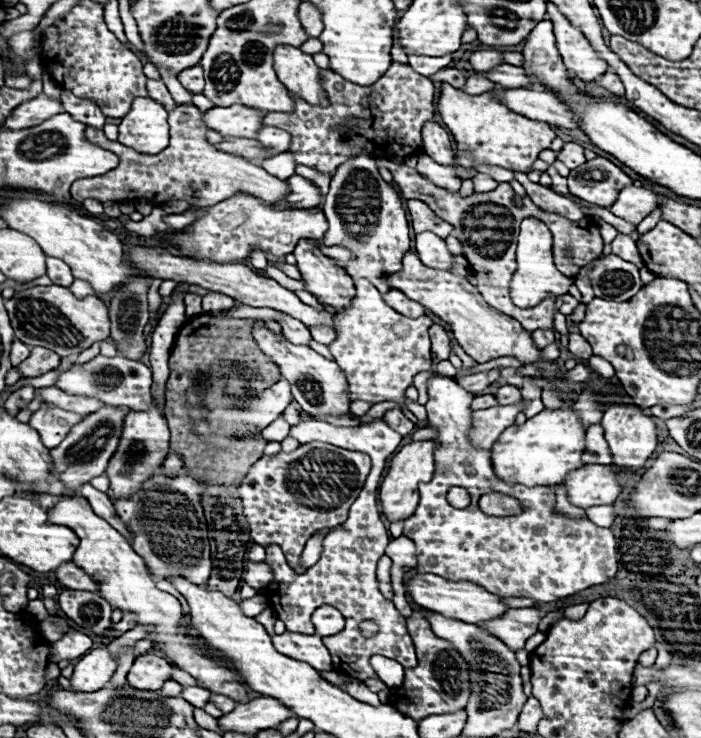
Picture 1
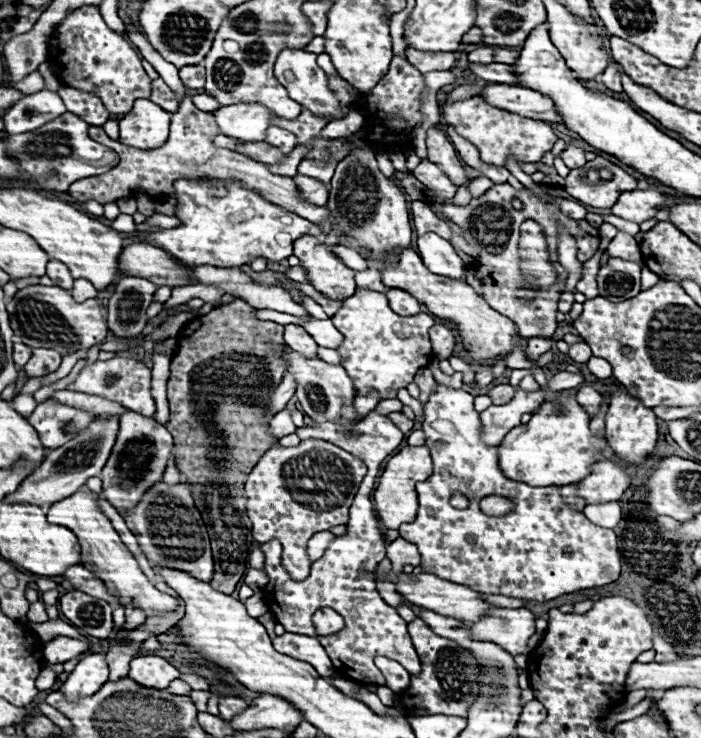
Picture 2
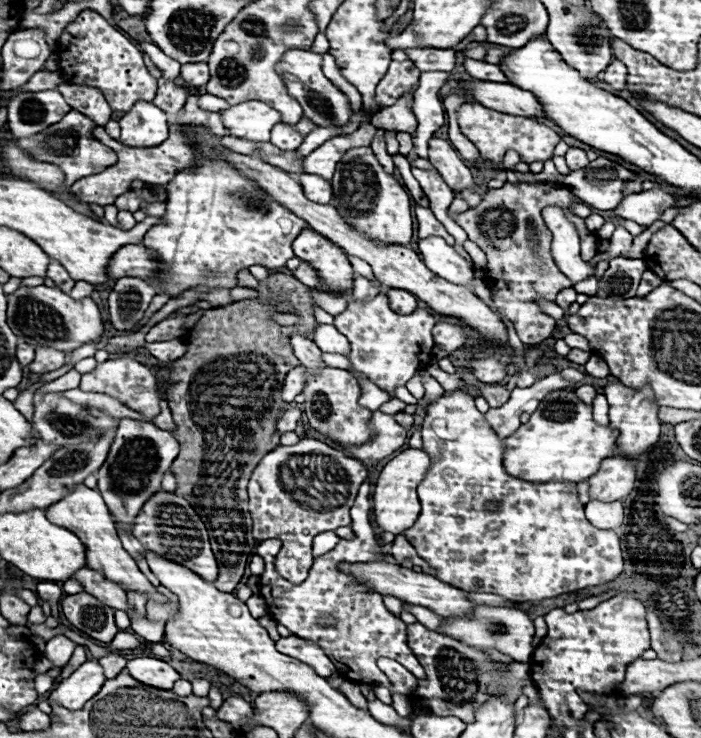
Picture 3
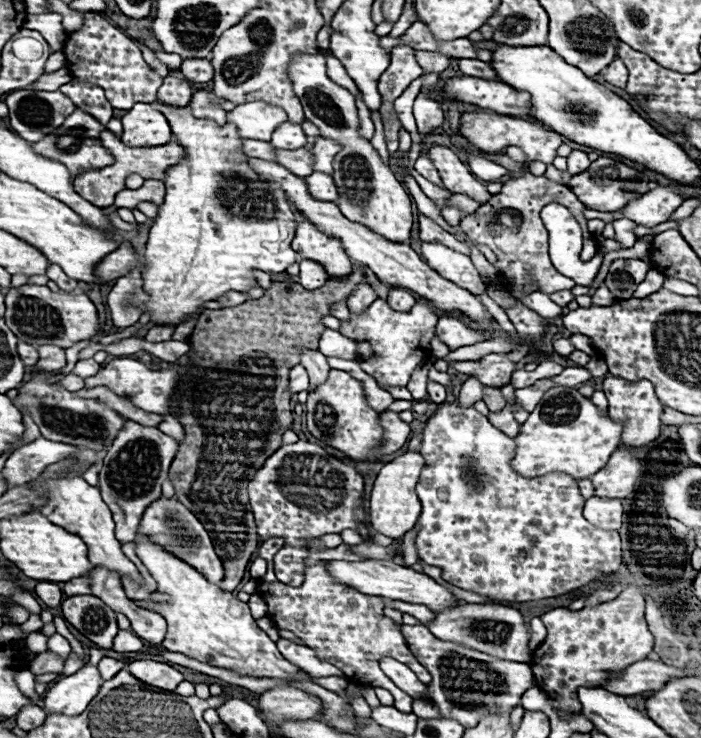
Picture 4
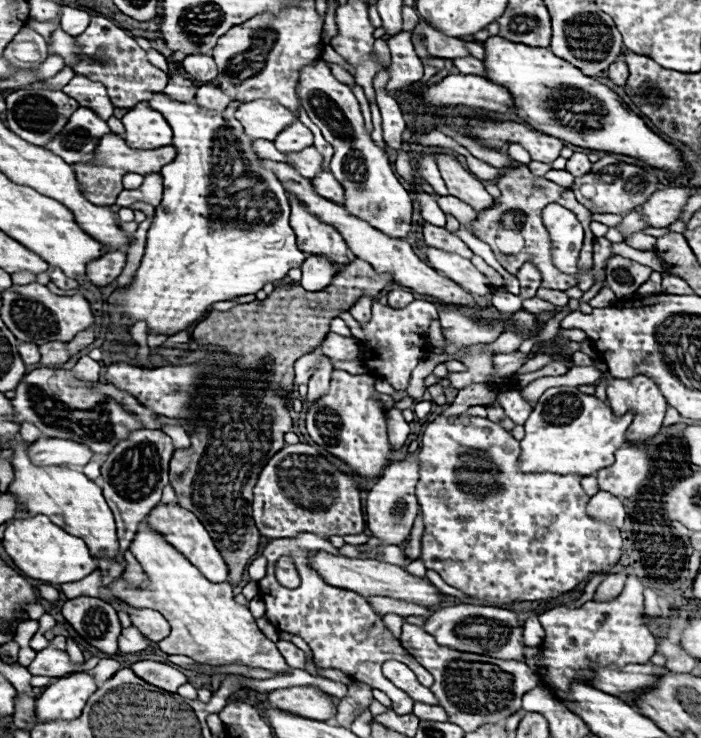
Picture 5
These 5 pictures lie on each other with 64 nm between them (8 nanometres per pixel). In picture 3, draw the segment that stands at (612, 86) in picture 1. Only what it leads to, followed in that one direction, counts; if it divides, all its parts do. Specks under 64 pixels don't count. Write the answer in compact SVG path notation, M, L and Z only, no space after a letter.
M618 60L610 62L610 66L604 70L602 80L606 84L610 84L614 90L624 90L624 86L626 86L626 66Z

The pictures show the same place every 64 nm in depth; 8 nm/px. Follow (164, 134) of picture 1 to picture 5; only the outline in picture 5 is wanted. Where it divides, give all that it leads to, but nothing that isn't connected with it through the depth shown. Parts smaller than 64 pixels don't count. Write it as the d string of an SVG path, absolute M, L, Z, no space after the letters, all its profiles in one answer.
M146 102L136 104L128 110L128 114L122 118L126 126L126 144L132 148L160 148L172 144L172 130L164 116L156 110L152 110Z

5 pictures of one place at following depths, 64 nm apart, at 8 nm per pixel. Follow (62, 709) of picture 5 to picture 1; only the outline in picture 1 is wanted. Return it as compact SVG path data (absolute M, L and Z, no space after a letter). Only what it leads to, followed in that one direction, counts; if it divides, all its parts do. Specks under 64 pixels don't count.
M106 646L96 648L82 656L80 662L74 666L74 676L70 684L74 692L96 692L110 682L116 666L118 662Z

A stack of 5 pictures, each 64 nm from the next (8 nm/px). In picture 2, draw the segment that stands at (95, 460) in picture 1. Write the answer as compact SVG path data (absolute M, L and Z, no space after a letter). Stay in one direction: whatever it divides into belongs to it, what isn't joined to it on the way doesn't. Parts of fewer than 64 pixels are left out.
M106 414L96 416L96 422L92 422L88 430L80 430L76 438L68 440L64 446L56 450L50 450L44 464L34 474L30 474L14 494L8 494L2 502L28 502L40 506L60 502L60 498L68 498L68 494L80 490L88 478L100 474L116 442L116 434L118 434L118 416L106 416Z

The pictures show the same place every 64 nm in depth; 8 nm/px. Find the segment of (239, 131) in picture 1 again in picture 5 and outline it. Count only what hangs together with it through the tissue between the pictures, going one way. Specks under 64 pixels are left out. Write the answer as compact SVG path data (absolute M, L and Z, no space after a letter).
M252 100L242 104L236 110L236 120L242 122L244 132L250 138L262 138L270 142L274 142L276 134L282 132L288 124L296 122L294 114L274 100Z

